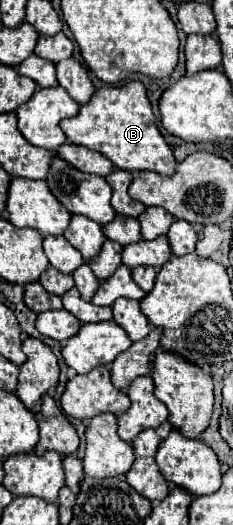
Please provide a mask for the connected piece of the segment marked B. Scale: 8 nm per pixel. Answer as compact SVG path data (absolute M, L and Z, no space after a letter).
M137 80L97 90L91 100L81 106L75 118L61 122L61 128L71 144L103 154L117 170L151 170L163 176L171 176L175 172L177 162L173 158L173 150L167 146L155 124L155 114L147 100L145 86Z

